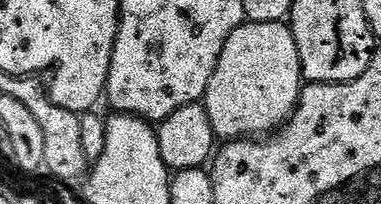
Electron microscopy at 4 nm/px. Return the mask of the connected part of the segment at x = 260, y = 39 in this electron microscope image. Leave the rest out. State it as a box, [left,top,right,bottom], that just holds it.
[204,21,304,142]

